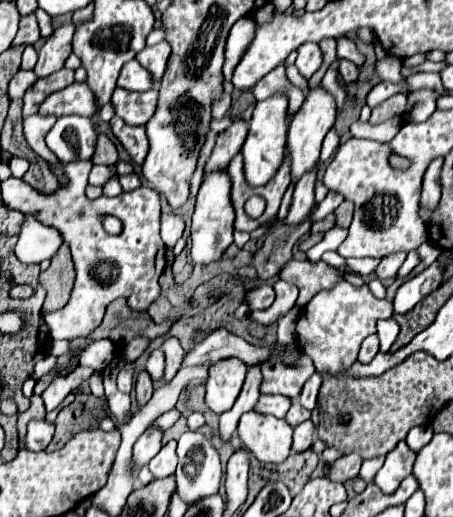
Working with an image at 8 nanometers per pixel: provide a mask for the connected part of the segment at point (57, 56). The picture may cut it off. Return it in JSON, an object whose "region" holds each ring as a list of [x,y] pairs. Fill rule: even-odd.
{"region":[[[61,25],[43,43],[43,47],[39,49],[39,61],[35,65],[35,73],[39,77],[47,77],[47,75],[51,75],[63,67],[63,63],[71,55],[73,31],[75,31],[73,25]]]}

